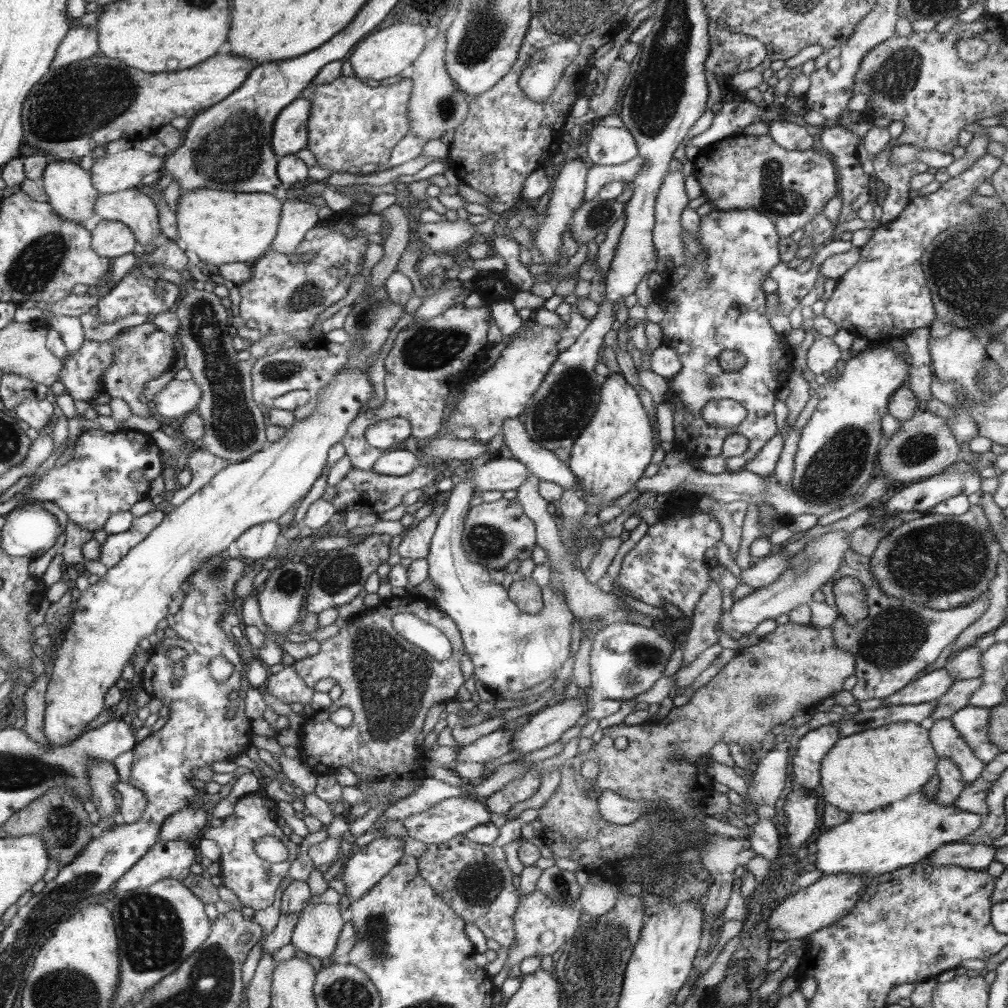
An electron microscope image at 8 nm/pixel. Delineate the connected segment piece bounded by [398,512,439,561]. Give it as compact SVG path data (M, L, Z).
M430 514L419 526L409 529L398 546L398 554L402 558L411 558L412 561L426 558L430 550L432 536L436 532L439 518Z

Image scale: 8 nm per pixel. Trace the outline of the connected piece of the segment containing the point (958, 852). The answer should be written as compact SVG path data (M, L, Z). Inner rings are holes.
M950 843L930 854L932 865L954 865L963 869L986 870L995 860L996 847L983 844Z

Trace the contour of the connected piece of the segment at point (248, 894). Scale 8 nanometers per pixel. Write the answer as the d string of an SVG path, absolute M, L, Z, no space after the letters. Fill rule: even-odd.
M253 792L240 797L234 806L234 813L226 817L218 827L207 827L202 838L214 840L220 846L220 872L222 886L230 888L241 900L244 907L252 908L253 911L264 910L274 904L276 900L276 890L280 882L288 876L288 866L296 860L296 844L285 839L290 855L284 862L272 864L266 859L258 856L254 851L254 842L264 836L282 835L280 826L276 826L276 812L272 808L272 802L264 798L264 794ZM270 870L270 873L268 873Z

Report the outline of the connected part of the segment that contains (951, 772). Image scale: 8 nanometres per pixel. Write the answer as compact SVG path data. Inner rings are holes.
M942 756L938 761L937 770L936 776L940 778L940 784L938 784L936 798L938 798L938 802L950 806L954 804L954 801L964 791L964 788L970 785L970 782L966 782L962 778L962 774L958 770L958 764L952 762L952 758Z

